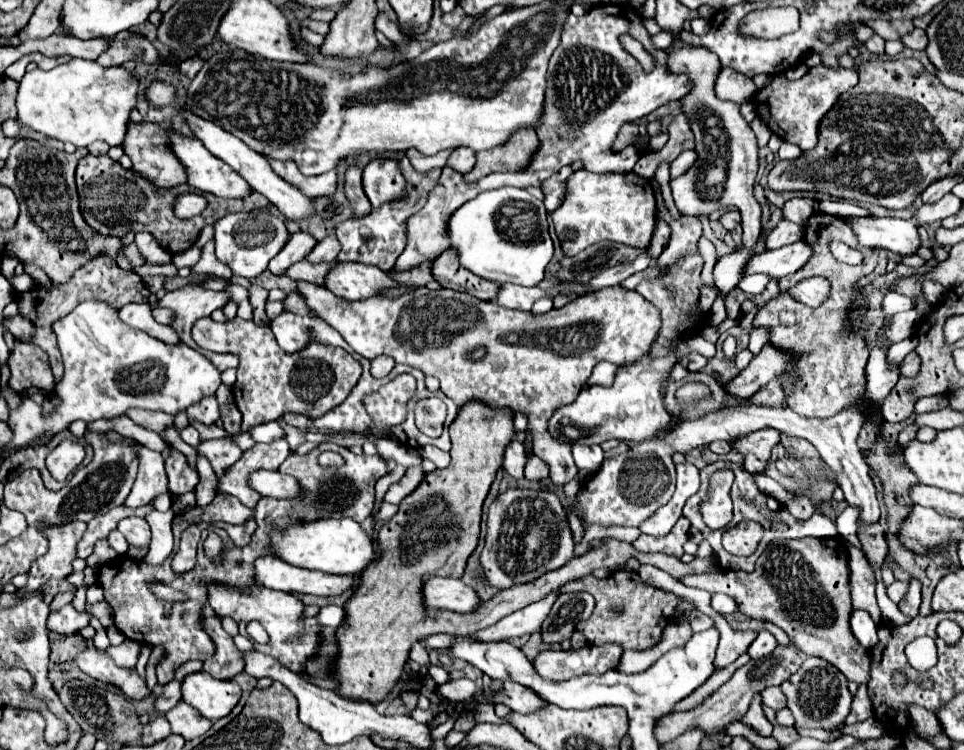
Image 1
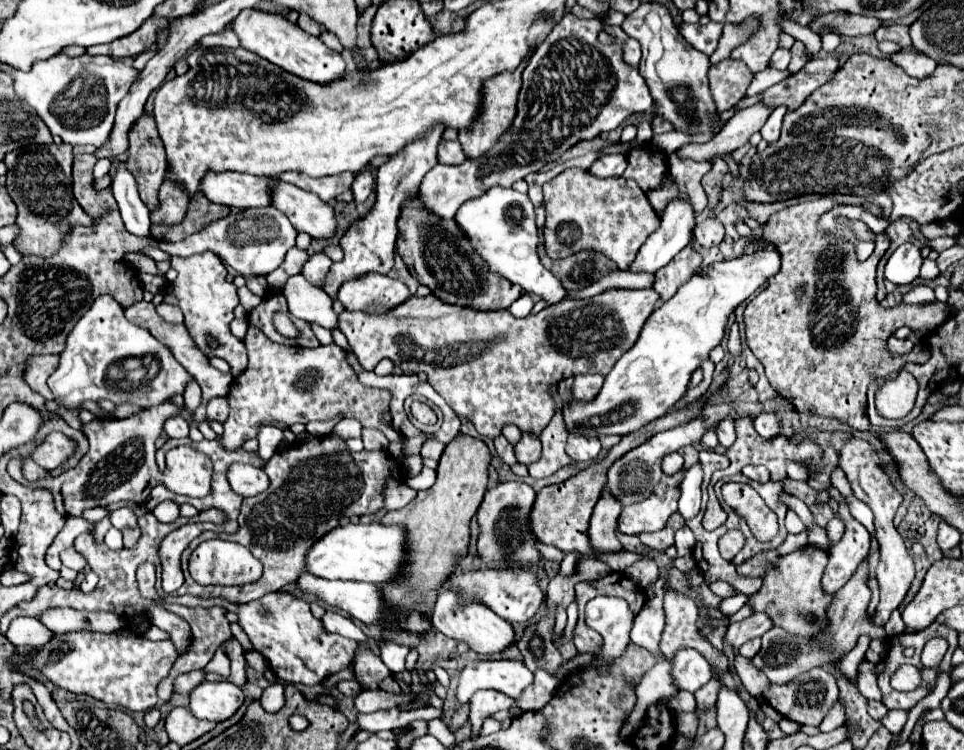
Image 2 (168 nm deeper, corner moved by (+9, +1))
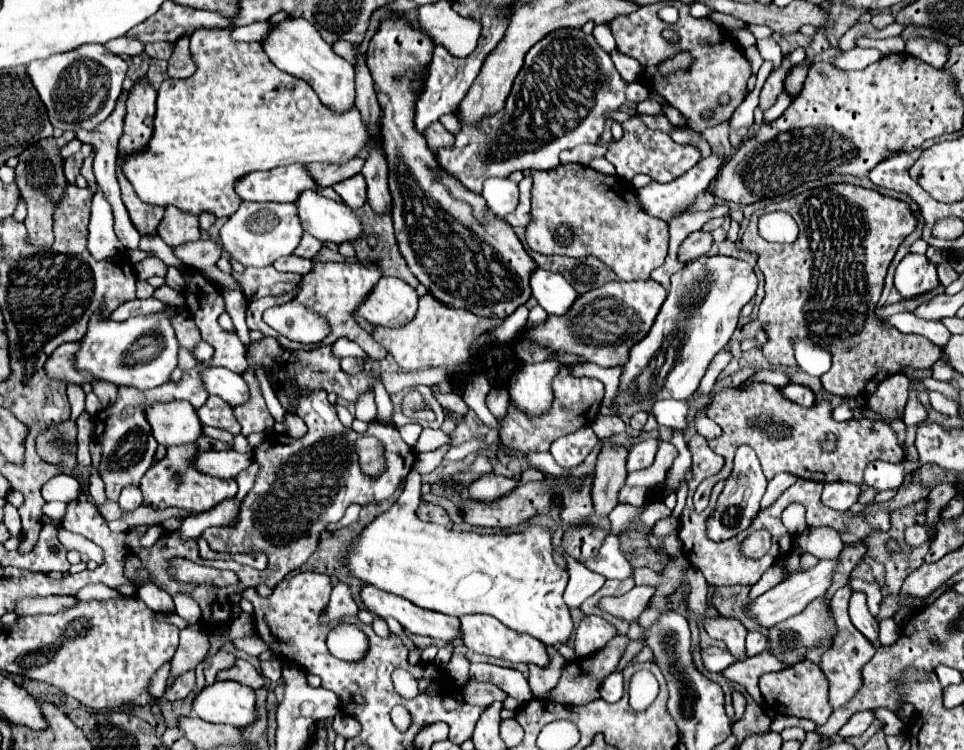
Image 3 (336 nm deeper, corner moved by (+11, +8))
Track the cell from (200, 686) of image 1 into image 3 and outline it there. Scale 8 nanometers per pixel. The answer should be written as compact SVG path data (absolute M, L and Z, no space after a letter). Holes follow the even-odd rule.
M215 682L197 694L193 712L211 724L247 728L257 720L255 692L239 682Z

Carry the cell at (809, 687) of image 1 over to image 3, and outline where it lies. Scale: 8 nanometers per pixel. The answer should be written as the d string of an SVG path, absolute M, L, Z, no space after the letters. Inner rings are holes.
M803 660L791 668L785 668L783 672L763 674L759 678L759 688L765 698L765 704L775 714L809 718L819 726L819 724L825 724L833 712L831 704L829 704L829 696L827 696L827 678L823 676L821 668L809 660Z

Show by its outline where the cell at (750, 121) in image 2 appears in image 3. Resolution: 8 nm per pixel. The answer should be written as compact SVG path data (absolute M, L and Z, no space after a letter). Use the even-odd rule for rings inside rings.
M783 56L779 68L775 68L775 70L769 74L769 78L767 78L765 86L763 86L763 92L761 92L761 96L759 96L759 108L767 110L767 108L775 102L777 94L783 92L783 82L785 82L787 72L791 70L791 66L793 66L793 64L791 64L789 60L785 60L785 56Z

